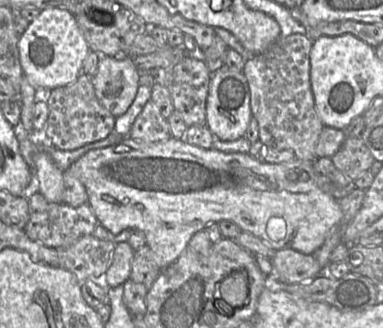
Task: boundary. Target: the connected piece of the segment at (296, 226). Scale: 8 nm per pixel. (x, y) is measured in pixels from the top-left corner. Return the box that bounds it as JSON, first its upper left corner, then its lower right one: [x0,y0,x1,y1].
[67,136,343,270]

